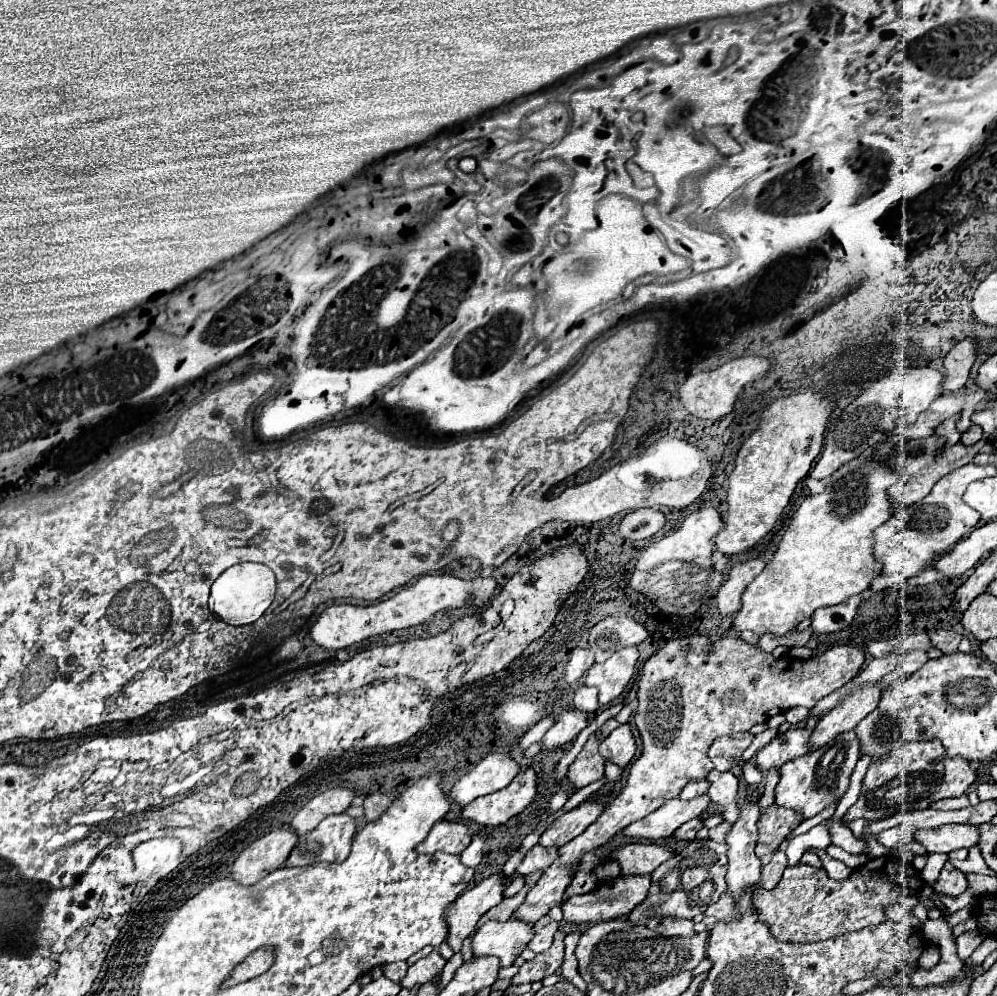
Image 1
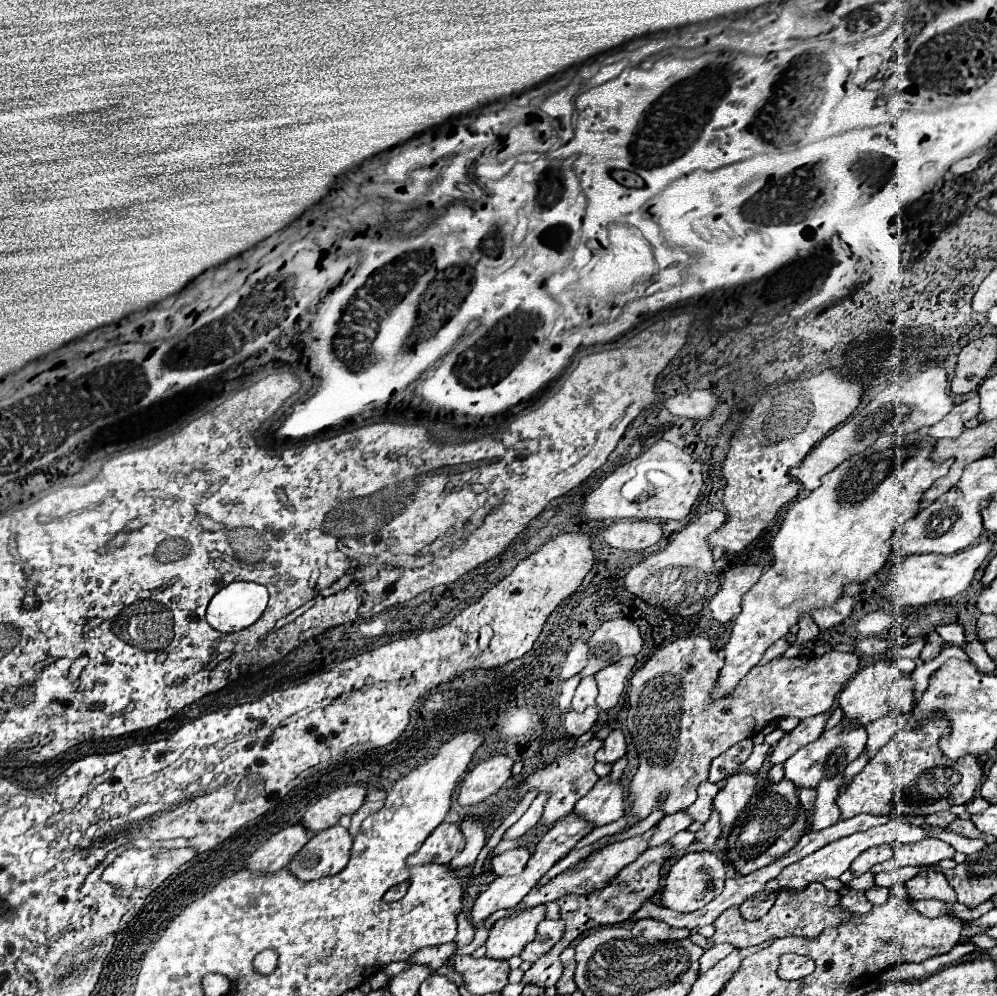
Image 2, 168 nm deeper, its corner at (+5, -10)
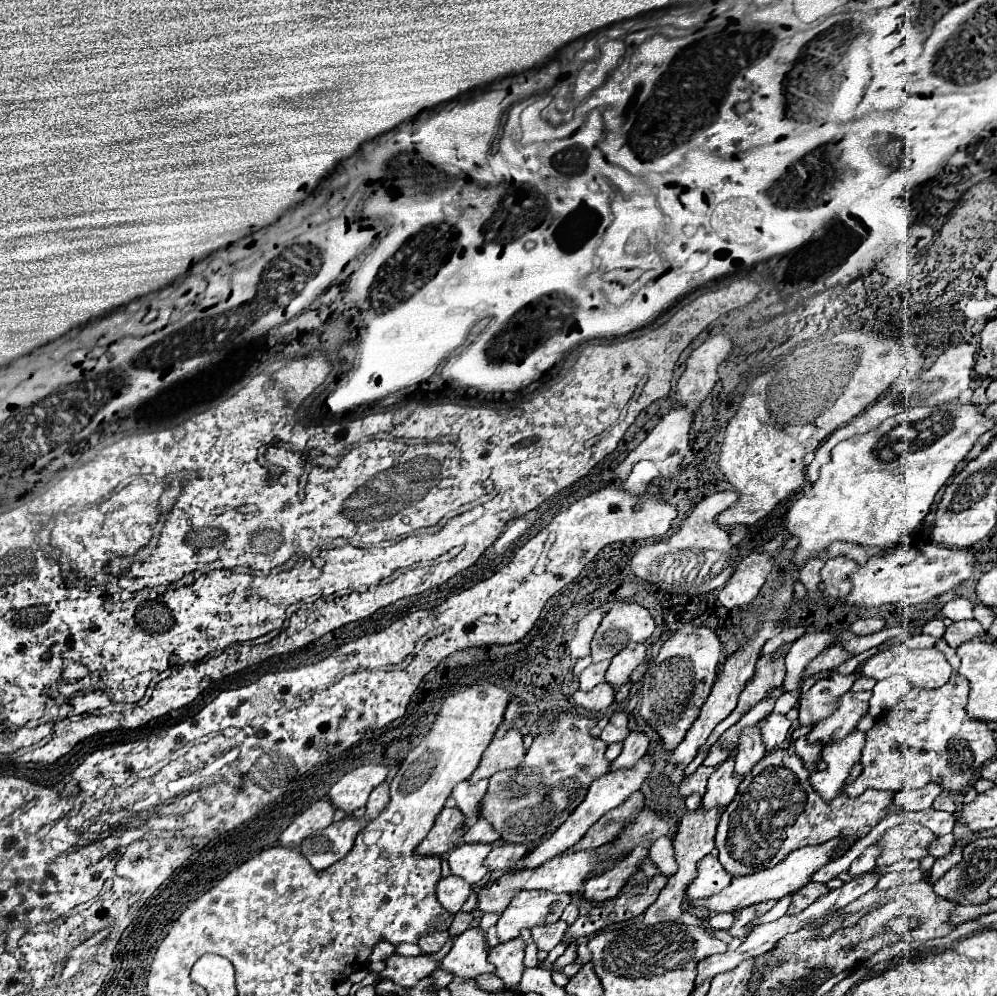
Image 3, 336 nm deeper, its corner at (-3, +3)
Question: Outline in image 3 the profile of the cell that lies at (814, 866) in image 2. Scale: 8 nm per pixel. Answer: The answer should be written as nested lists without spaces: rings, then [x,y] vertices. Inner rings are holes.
[[[833,839],[833,841],[827,841],[819,847],[801,847],[793,853],[787,855],[787,859],[771,869],[763,869],[759,873],[753,873],[753,875],[743,875],[743,877],[733,877],[731,879],[731,885],[725,887],[721,893],[717,895],[711,895],[707,899],[697,899],[697,901],[691,901],[691,907],[697,907],[697,909],[703,909],[707,911],[709,915],[719,915],[719,913],[733,913],[733,911],[741,911],[749,905],[757,905],[757,903],[763,903],[763,901],[769,901],[769,899],[775,899],[779,901],[781,897],[801,889],[803,885],[807,885],[807,881],[811,879],[811,875],[821,869],[823,865],[827,865],[831,861],[831,853],[833,849],[839,845],[841,841],[839,839]]]

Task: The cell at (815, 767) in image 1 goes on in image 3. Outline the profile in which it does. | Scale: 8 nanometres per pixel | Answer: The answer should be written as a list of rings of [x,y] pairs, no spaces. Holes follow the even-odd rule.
[[[847,691],[845,695],[841,695],[837,699],[837,709],[811,729],[811,733],[807,735],[807,741],[809,743],[819,743],[819,741],[835,743],[843,739],[845,735],[849,735],[859,723],[859,719],[867,713],[869,699],[871,699],[871,691],[863,691],[863,693]]]

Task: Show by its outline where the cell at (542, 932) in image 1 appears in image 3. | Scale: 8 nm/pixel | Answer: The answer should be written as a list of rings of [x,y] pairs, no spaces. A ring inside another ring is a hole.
[[[563,921],[549,923],[549,925],[539,925],[539,927],[531,927],[533,939],[535,939],[535,943],[537,943],[537,947],[541,951],[551,951],[563,939],[565,931],[567,931],[567,925]]]

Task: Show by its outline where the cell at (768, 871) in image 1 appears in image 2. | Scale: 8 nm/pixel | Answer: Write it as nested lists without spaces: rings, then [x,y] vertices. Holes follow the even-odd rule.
[[[769,896],[769,900],[749,898],[749,900],[745,900],[745,902],[739,906],[739,910],[741,910],[741,914],[743,914],[745,920],[757,920],[757,918],[761,918],[763,914],[769,912],[769,908],[773,906],[773,902],[775,902],[773,896]]]

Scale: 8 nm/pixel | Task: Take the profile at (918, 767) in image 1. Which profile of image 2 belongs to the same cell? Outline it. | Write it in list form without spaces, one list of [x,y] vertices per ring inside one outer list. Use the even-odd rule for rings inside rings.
[[[933,718],[919,728],[903,728],[897,732],[839,796],[837,806],[841,808],[841,820],[857,814],[899,814],[901,818],[915,818],[971,802],[981,782],[981,766],[973,756],[963,756],[957,762],[945,758],[945,754],[937,748],[937,740],[947,732],[949,722],[945,718]]]

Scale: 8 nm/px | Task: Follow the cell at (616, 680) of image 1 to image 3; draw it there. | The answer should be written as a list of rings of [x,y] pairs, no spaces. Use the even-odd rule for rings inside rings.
[[[629,643],[611,659],[605,681],[611,683],[615,689],[625,685],[629,681],[629,675],[645,661],[645,651],[647,647],[643,643]]]

